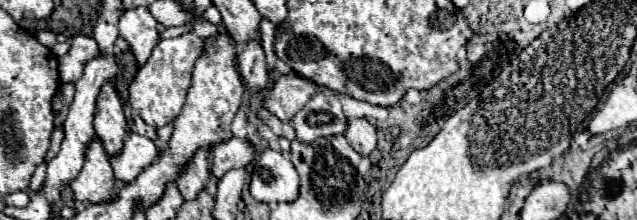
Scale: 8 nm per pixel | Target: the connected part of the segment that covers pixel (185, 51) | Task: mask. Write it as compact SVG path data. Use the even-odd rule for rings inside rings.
M183 33L173 39L161 39L151 57L147 59L145 65L139 67L135 79L129 85L129 103L131 109L151 127L163 127L171 123L187 97L189 85L191 85L191 73L193 73L193 63L197 57L205 53L205 43L201 37L193 33Z

